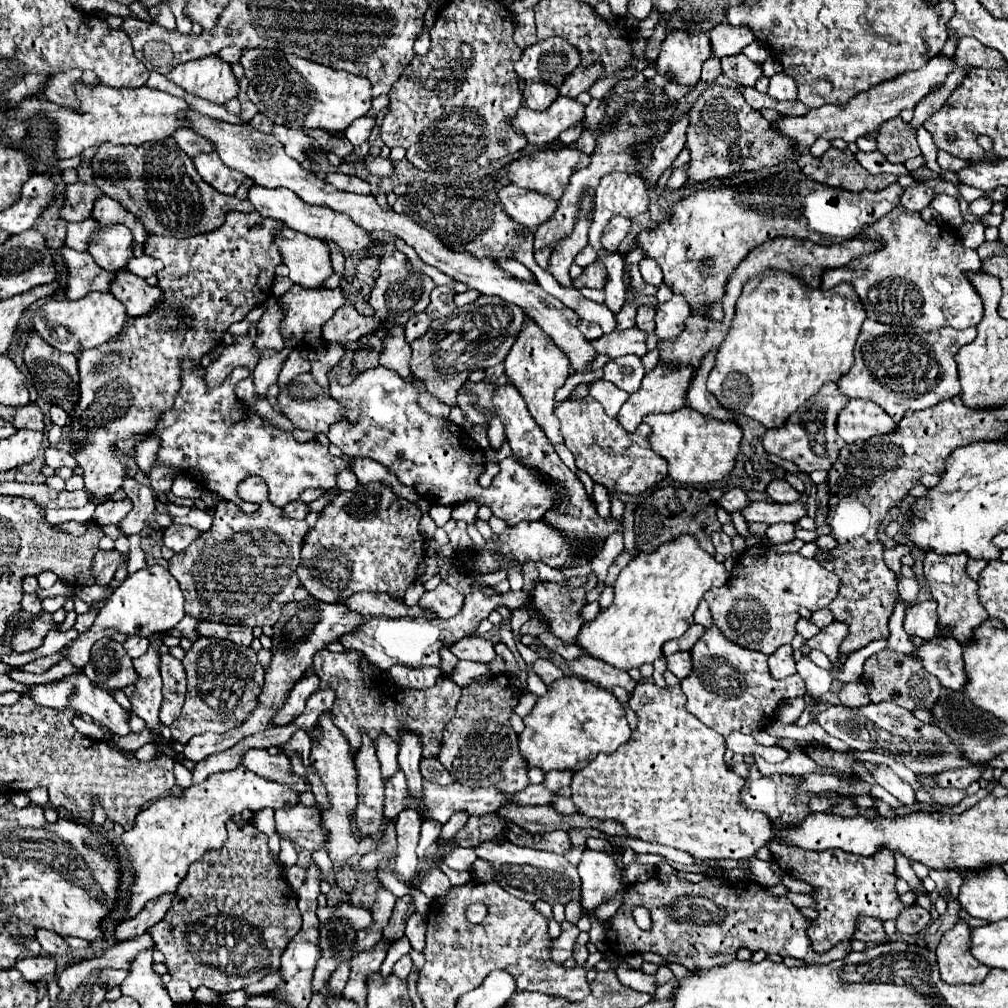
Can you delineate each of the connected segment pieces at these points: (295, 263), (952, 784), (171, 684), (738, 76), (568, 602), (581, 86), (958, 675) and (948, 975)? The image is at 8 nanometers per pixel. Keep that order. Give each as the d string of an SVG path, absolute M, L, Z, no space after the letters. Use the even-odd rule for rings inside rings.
M283 227L275 235L275 243L279 247L279 253L281 253L283 263L291 271L289 273L289 279L293 283L299 283L305 289L315 289L315 287L321 287L321 283L333 273L331 271L331 259L327 259L329 245L323 243L321 239L311 239L309 235L299 235L297 231L291 231L289 227Z
M972 765L967 768L944 771L935 774L935 782L944 788L966 789L972 782L979 781L984 767Z
M169 653L161 655L161 677L163 677L163 705L161 705L161 723L171 725L183 707L185 699L185 675L179 659Z
M743 53L721 59L721 65L723 65L723 73L731 81L735 81L737 85L743 85L743 87L755 87L757 79L763 75L761 67L757 63L753 63L749 57L745 57Z
M595 573L589 575L589 583L581 589L567 589L557 583L537 583L537 589L533 593L533 601L541 615L545 617L545 623L551 627L553 635L559 639L573 643L581 629L581 617L579 611L585 605L585 593L593 589L595 585Z
M595 63L595 67L591 67L587 71L579 71L579 73L581 75L567 75L567 79L563 79L563 83L559 85L559 95L565 95L565 97L575 99L579 93L587 91L597 79L601 79L603 67L599 67Z
M937 635L921 645L913 657L917 657L923 667L941 681L943 687L961 691L967 683L961 655L963 649L959 643L955 643L955 639L943 639L943 635Z
M959 919L957 925L941 937L935 953L945 983L981 983L987 977L991 967L979 963L971 955L971 931L967 921Z

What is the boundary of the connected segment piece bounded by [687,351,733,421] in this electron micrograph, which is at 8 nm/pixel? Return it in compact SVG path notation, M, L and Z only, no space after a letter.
M709 351L703 359L701 359L701 365L697 369L697 375L693 379L693 385L687 393L687 405L707 417L713 417L713 419L719 419L719 421L733 421L733 413L723 409L721 403L715 399L715 395L711 395L705 387L707 383L707 375L709 371L715 367L715 355L717 351Z

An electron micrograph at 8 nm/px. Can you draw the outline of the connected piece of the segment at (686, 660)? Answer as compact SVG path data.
M679 651L679 653L673 653L667 657L667 669L677 675L679 679L685 679L689 677L691 669L693 669L693 663L691 663L691 653L689 651Z

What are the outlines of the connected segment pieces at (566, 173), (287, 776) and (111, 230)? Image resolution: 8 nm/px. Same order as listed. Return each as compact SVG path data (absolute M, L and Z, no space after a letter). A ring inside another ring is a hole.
M563 147L559 151L543 149L529 157L521 157L513 161L511 181L519 187L543 191L543 195L551 195L553 199L561 199L569 177L577 171L587 167L591 159L581 153L579 149Z
M251 749L243 757L243 765L249 771L253 771L265 779L271 779L271 781L277 781L283 785L291 785L291 789L295 793L311 791L309 781L293 771L291 761L285 755L269 755L267 749Z
M99 225L99 231L93 235L93 241L89 245L89 253L101 269L117 273L127 269L127 261L133 257L131 245L133 237L123 225Z

